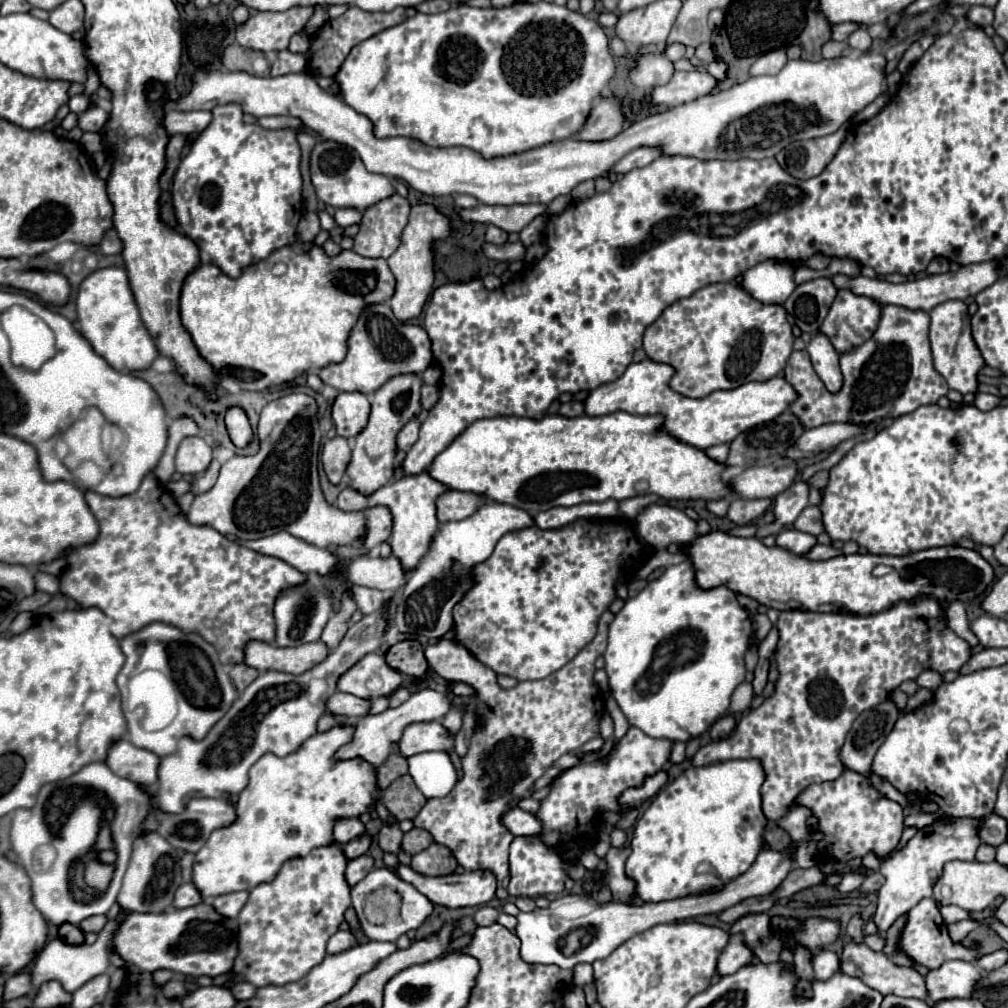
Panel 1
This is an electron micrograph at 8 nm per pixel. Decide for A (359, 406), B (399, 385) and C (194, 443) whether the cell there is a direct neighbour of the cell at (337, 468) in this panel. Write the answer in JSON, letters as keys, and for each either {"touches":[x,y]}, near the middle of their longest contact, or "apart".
{"A":{"touches":[344,437]},"B":{"touches":[349,458]},"C":"apart"}

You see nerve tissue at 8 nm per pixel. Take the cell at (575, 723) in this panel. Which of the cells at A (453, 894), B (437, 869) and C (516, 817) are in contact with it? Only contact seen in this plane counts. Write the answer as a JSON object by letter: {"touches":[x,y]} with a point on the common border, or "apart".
{"A":{"touches":[487,870]},"B":{"touches":[450,851]},"C":{"touches":[505,825]}}

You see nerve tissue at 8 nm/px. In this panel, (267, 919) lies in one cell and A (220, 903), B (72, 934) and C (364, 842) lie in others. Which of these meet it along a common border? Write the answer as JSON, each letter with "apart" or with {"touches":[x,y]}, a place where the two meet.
{"A":{"touches":[243,905]},"B":"apart","C":{"touches":[344,853]}}

